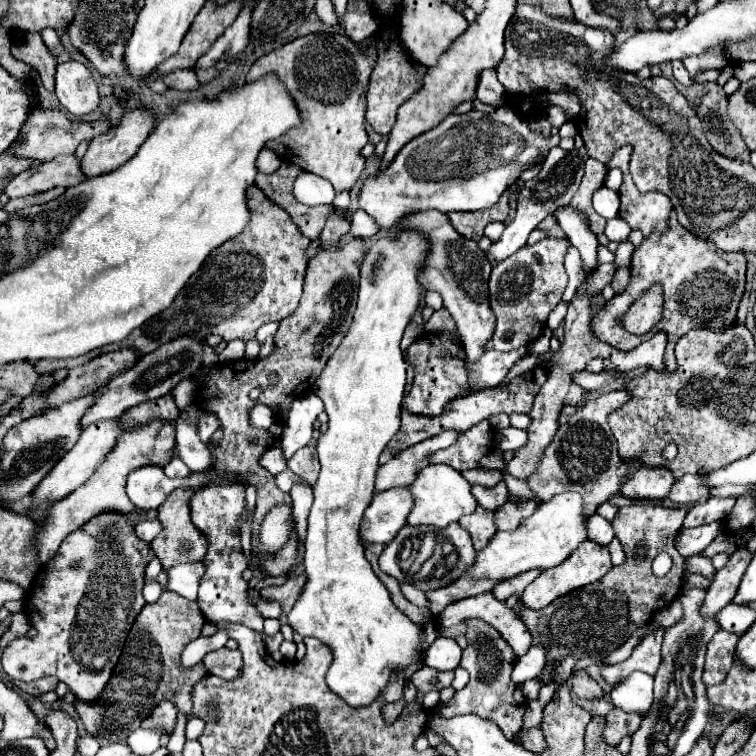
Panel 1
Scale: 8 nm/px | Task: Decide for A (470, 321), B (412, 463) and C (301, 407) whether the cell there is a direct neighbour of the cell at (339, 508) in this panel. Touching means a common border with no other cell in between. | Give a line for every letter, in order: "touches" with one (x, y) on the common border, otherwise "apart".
A: touches (426, 257)
B: touches (374, 480)
C: touches (319, 399)

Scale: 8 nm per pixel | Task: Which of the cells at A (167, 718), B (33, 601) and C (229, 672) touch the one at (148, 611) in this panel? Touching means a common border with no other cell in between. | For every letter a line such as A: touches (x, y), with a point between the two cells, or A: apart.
A: touches (159, 703)
B: touches (117, 660)
C: touches (205, 667)

